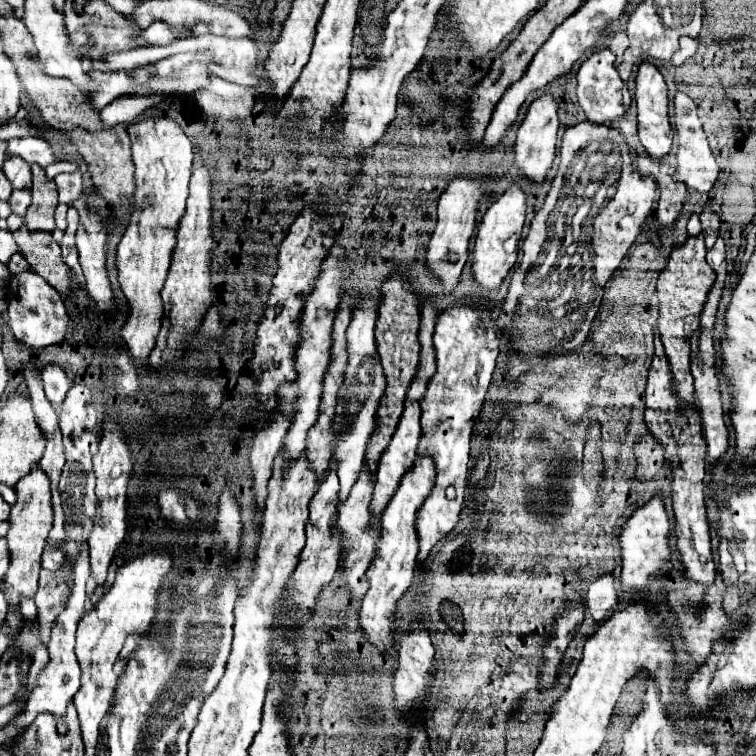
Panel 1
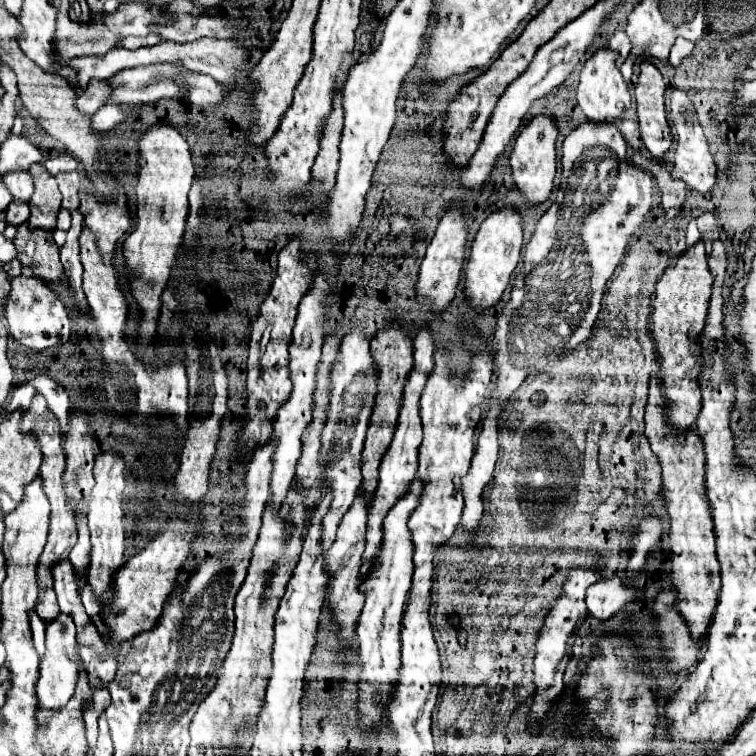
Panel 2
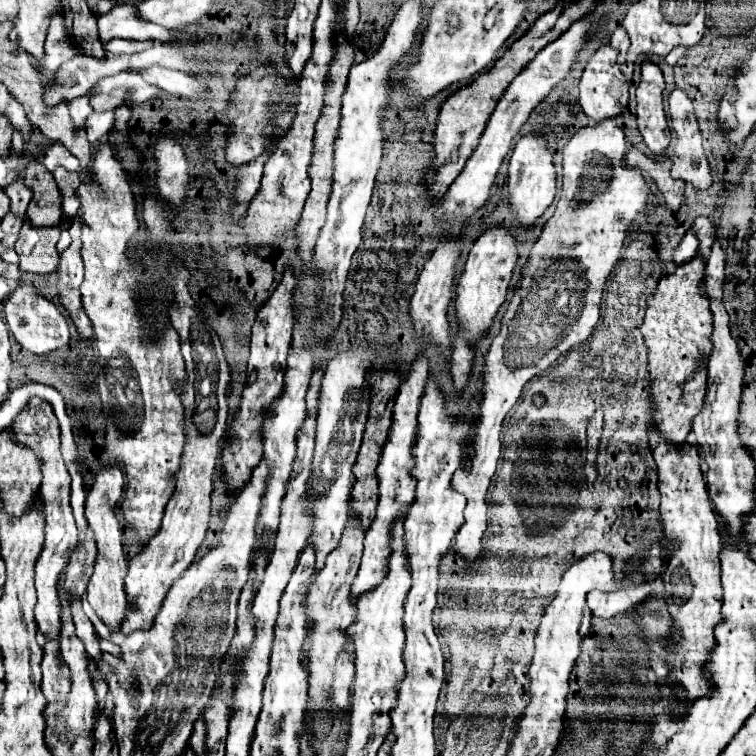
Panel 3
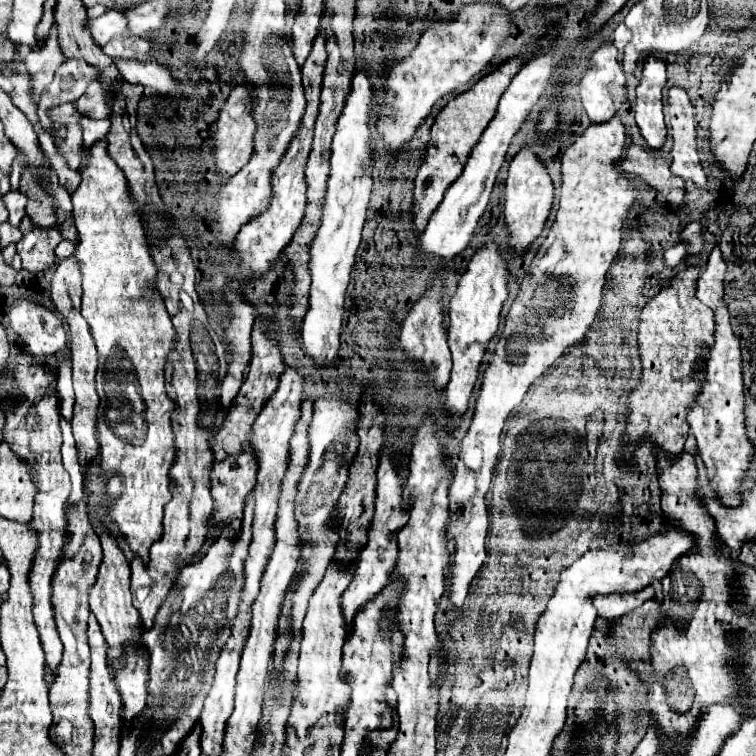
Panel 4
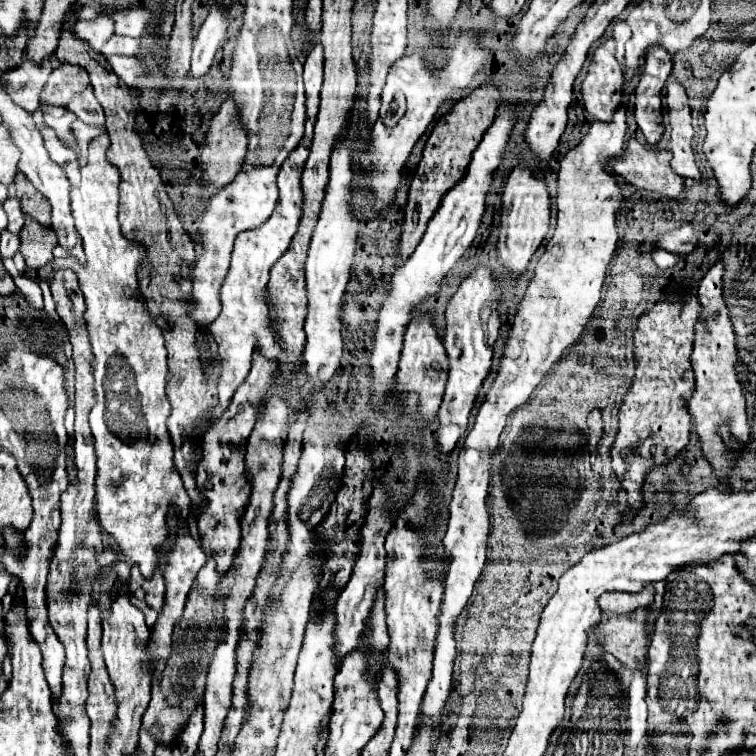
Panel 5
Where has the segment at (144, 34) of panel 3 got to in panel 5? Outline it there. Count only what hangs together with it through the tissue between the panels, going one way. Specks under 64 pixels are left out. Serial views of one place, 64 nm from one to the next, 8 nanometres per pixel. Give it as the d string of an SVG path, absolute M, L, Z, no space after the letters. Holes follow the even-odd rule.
M102 14L98 18L94 18L94 20L76 22L72 26L72 30L82 40L86 40L96 52L100 52L100 48L106 44L106 40L114 34L114 18L112 18L112 14Z

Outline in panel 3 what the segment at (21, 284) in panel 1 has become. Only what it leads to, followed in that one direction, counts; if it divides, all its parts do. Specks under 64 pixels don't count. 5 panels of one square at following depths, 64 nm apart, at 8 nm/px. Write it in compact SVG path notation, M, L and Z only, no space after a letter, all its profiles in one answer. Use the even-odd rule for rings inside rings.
M18 284L8 302L4 304L4 312L8 330L12 332L14 340L34 354L48 354L52 350L68 346L70 342L70 326L66 314L56 302L40 296L32 284Z

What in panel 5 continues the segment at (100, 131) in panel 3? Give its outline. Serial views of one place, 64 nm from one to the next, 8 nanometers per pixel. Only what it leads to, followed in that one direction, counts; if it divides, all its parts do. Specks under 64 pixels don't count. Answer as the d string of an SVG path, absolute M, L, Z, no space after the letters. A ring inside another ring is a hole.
M76 120L76 122L72 124L72 132L74 132L74 136L76 136L76 142L80 144L82 154L84 154L84 152L88 150L90 140L96 138L96 136L100 136L100 132L106 132L106 126L88 126L88 124L84 124L82 120Z

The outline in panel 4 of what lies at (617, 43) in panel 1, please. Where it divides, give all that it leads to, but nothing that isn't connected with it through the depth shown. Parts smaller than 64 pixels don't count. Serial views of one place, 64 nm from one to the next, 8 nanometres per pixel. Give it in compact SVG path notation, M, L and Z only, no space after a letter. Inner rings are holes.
M623 22L620 23L614 30L613 43L620 52L618 57L620 62L623 60L624 48L630 42L631 38L632 34Z

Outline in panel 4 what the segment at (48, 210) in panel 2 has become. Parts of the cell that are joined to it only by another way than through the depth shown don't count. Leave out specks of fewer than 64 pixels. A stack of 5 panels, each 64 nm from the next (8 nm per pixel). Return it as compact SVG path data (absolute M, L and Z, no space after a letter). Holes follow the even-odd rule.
M28 168L22 172L20 190L26 190L26 192L28 192L26 214L30 216L30 220L32 220L38 228L56 226L54 200L52 200L52 196L48 196L48 190L42 188L42 186L36 182L34 174L32 174Z

